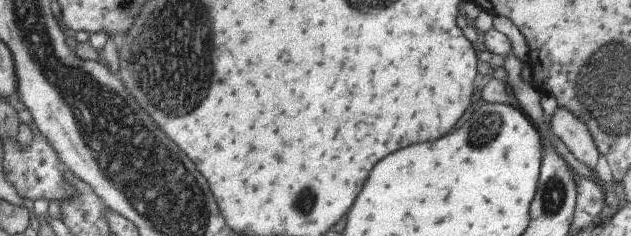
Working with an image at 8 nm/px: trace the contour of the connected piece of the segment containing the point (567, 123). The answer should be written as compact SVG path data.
M558 107L550 117L550 127L567 149L594 171L600 151L586 125L567 108Z

